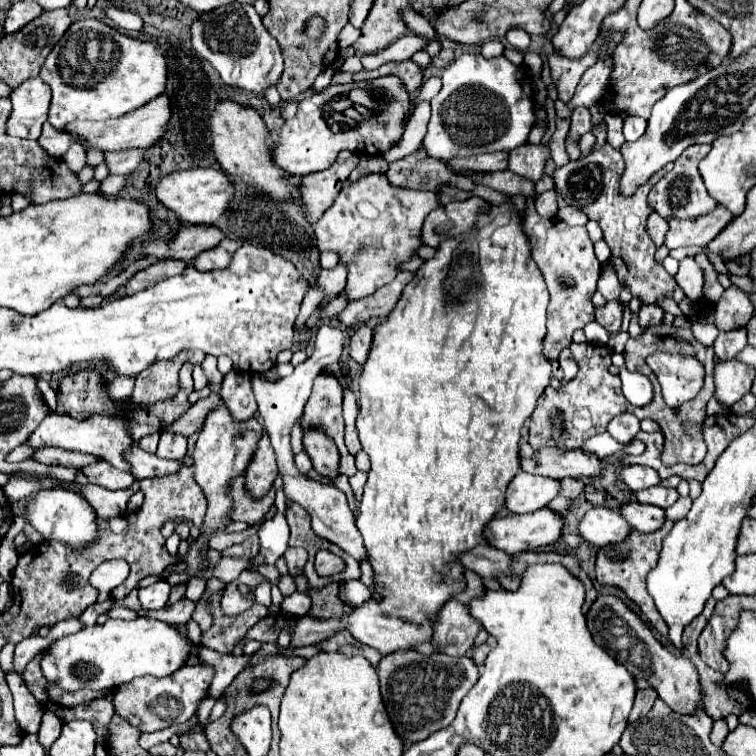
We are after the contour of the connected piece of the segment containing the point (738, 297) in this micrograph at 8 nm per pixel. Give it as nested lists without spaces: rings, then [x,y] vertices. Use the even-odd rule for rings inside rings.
[[[731,284],[723,296],[719,298],[719,302],[715,304],[715,326],[721,332],[729,332],[729,330],[739,330],[745,328],[747,322],[751,320],[755,308],[749,300],[749,296],[737,288],[735,284]]]

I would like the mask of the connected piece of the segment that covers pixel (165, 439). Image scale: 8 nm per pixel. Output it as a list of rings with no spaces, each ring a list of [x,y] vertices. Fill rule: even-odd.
[[[163,432],[157,456],[167,458],[167,460],[183,460],[187,454],[187,438],[183,434],[171,434]]]

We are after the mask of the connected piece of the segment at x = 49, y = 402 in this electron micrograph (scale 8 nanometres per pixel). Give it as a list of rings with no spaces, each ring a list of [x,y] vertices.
[[[37,380],[39,382],[39,390],[41,390],[41,394],[43,394],[43,400],[45,400],[45,406],[47,406],[47,410],[49,412],[53,412],[55,410],[55,406],[57,406],[57,394],[55,394],[55,390],[45,382],[45,380]]]

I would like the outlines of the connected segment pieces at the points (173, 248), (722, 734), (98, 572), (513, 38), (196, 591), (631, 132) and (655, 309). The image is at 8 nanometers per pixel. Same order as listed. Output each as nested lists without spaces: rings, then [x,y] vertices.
[[[191,224],[181,226],[173,236],[173,240],[169,242],[169,252],[165,258],[191,262],[191,258],[195,258],[205,250],[211,250],[223,238],[225,234],[213,226],[191,226]]]
[[[724,719],[714,721],[713,728],[710,734],[711,742],[721,748],[723,740],[729,733],[728,726]]]
[[[107,560],[97,566],[91,574],[91,586],[99,590],[99,602],[109,598],[111,590],[117,588],[129,574],[129,564],[125,560]]]
[[[517,28],[511,29],[505,38],[507,38],[507,42],[509,42],[513,48],[517,48],[517,50],[521,50],[521,52],[525,52],[525,48],[527,48],[531,42],[530,35],[524,30]]]
[[[189,578],[185,596],[187,596],[189,600],[193,600],[193,602],[201,600],[201,596],[203,596],[203,592],[205,592],[205,584],[207,584],[207,582],[201,580],[201,578]]]
[[[628,116],[623,122],[623,134],[627,142],[635,142],[645,132],[645,120],[638,116]]]
[[[643,304],[639,311],[639,324],[643,328],[659,325],[663,322],[663,315],[664,312],[659,306]]]

